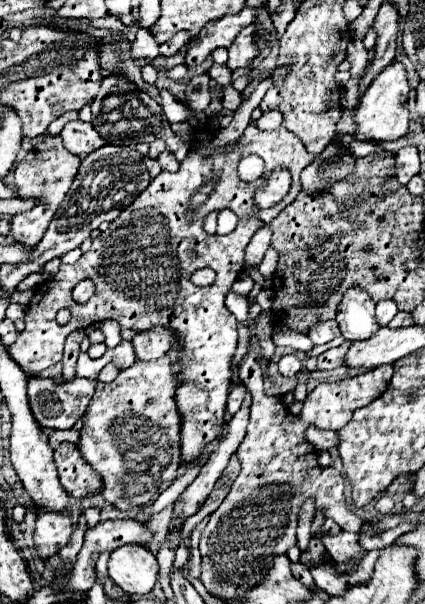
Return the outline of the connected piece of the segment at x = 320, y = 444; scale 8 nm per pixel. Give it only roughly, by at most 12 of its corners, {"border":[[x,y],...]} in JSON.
{"border":[[311,425],[306,440],[316,450],[328,451],[339,444],[332,430],[318,430]]}

